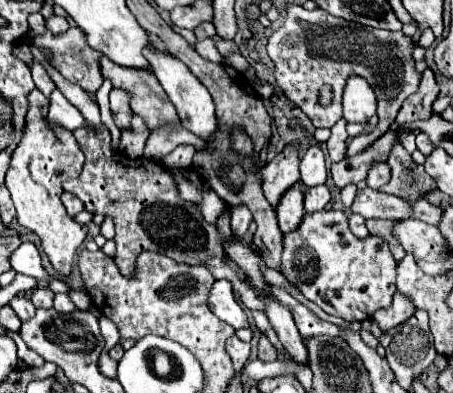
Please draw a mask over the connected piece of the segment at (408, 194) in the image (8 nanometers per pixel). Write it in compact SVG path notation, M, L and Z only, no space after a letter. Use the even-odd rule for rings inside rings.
M399 142L393 146L387 164L391 168L391 178L385 186L379 188L381 192L387 192L399 198L417 200L425 192L435 188L433 178L423 170L423 166L411 160L411 154L405 148L401 148Z

